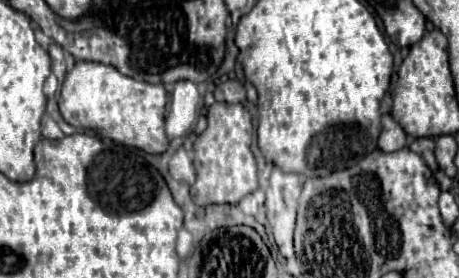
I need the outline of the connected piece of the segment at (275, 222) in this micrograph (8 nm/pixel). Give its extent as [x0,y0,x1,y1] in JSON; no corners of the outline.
[266,167,300,257]

